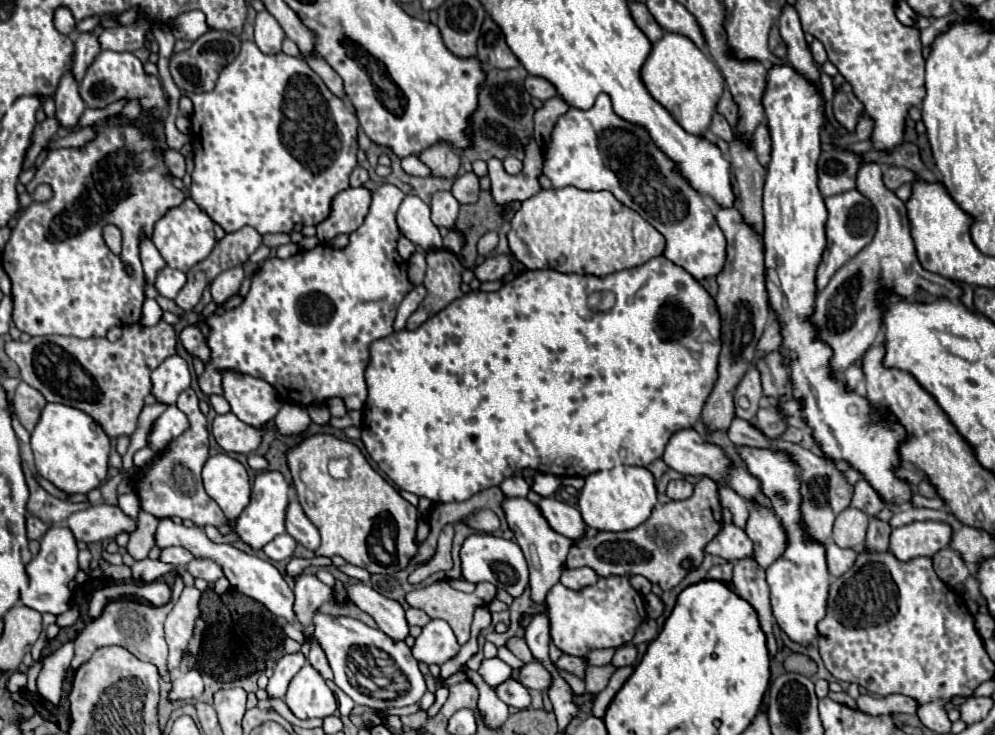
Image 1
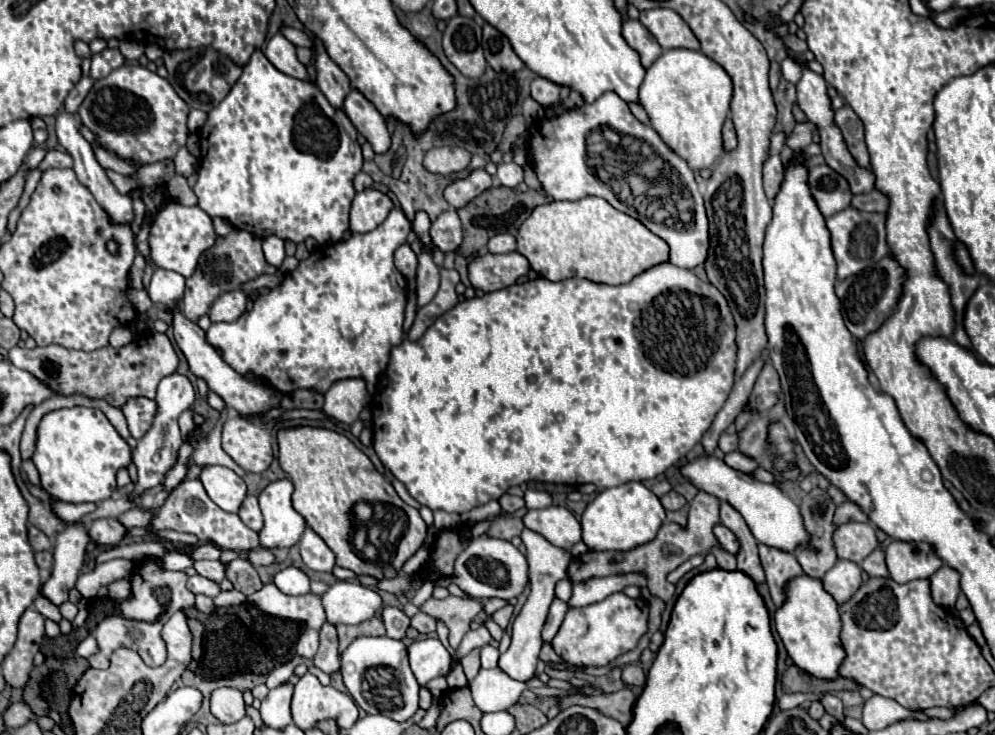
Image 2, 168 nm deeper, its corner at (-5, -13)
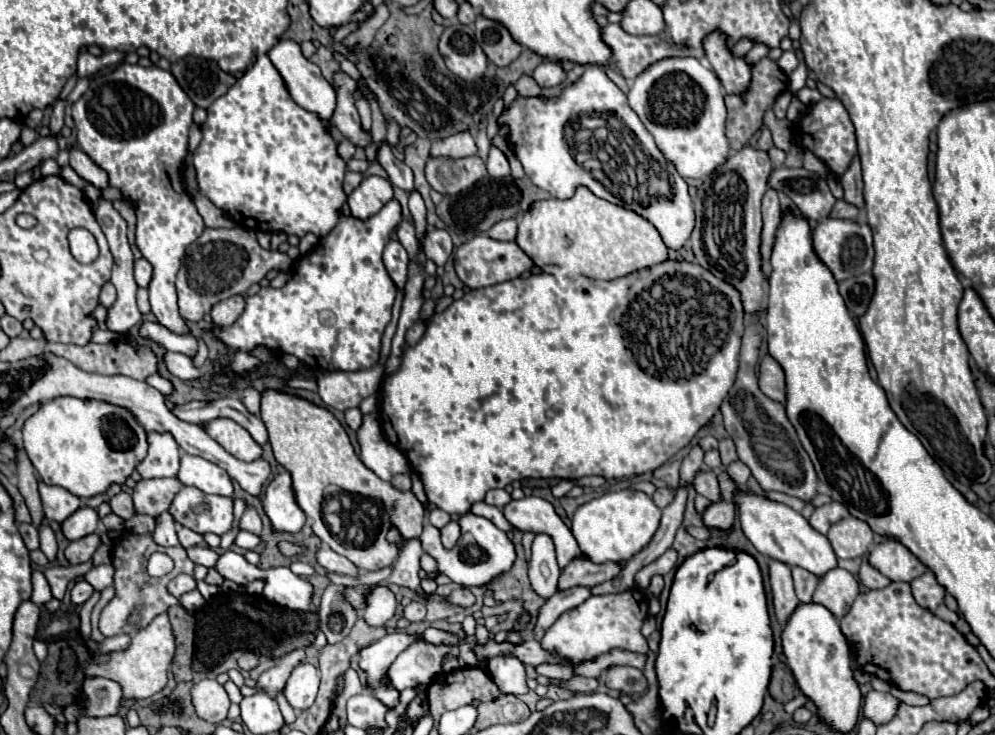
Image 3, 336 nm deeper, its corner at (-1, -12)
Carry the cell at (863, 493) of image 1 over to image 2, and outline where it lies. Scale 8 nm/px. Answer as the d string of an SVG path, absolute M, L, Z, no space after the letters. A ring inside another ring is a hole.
M845 501L845 503L841 503L837 507L837 511L833 515L833 523L835 525L843 525L843 523L849 523L849 521L861 521L861 523L865 523L869 519L867 519L867 515L855 503Z

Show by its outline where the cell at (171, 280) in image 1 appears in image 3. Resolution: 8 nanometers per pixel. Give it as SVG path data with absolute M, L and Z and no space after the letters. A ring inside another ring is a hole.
M145 258L135 260L135 282L137 282L137 286L147 288L151 278L153 278L153 266Z

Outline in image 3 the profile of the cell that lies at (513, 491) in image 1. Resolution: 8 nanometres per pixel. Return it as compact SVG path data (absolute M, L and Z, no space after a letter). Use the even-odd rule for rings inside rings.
M489 490L489 494L485 496L485 502L489 506L497 506L499 510L503 510L511 502L511 494L505 490Z

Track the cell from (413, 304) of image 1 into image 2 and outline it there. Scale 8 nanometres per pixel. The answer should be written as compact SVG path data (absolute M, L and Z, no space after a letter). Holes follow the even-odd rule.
M421 249L419 253L419 267L417 267L417 305L423 307L429 303L437 289L439 289L439 267L435 265L433 257L427 253L427 249Z

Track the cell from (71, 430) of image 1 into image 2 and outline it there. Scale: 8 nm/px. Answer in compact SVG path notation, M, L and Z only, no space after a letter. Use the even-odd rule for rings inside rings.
M57 409L45 413L37 427L33 463L39 471L41 487L49 495L67 503L97 503L109 499L117 489L115 475L131 463L131 447L99 409Z

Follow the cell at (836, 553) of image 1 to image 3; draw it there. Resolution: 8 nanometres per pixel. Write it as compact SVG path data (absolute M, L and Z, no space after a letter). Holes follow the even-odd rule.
M837 566L819 578L813 602L823 604L827 610L835 614L835 618L841 618L849 612L849 606L853 604L857 594L859 594L857 578L845 568Z

